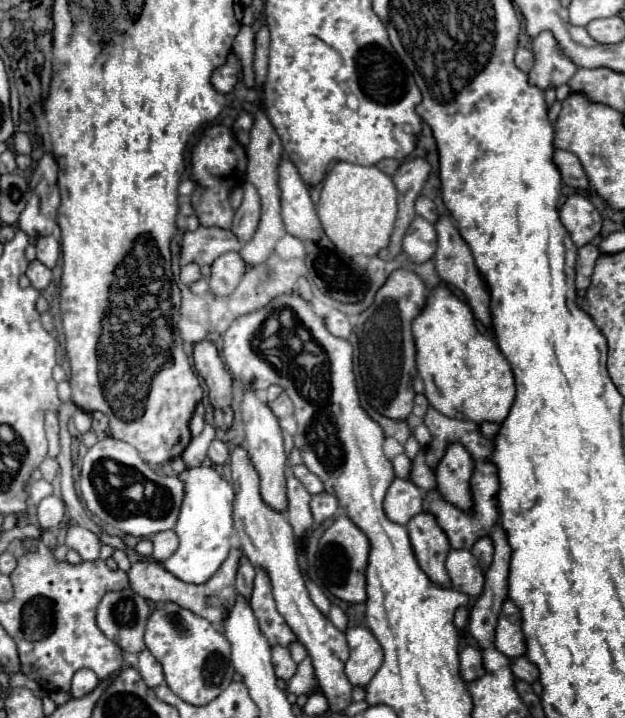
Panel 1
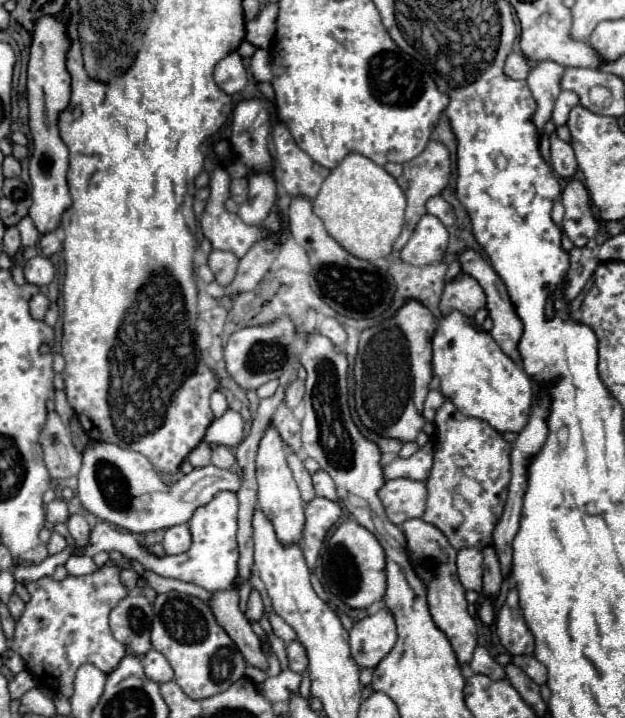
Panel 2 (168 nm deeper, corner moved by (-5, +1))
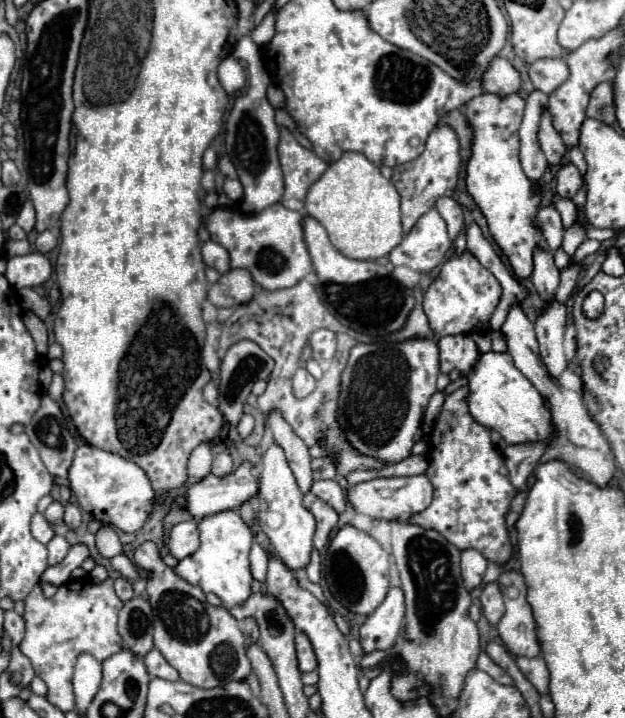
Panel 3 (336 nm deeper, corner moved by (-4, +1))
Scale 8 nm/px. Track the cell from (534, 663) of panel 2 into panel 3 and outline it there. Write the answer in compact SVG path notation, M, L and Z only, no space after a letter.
M534 656L534 658L516 658L516 664L520 668L520 672L534 684L534 688L540 694L548 694L548 668L542 656Z

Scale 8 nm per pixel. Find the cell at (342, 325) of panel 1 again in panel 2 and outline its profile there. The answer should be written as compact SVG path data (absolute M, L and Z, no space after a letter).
M325 318L325 320L321 322L321 326L319 326L319 332L321 332L323 336L331 338L331 342L333 342L335 346L343 346L343 344L347 342L347 332L345 332L345 328L339 324L339 320L335 320L335 318Z

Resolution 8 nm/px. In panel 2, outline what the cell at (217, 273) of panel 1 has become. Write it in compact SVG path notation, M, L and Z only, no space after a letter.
M211 250L209 254L209 268L215 274L215 282L221 286L229 286L235 278L239 258L233 252L223 252L223 250Z

